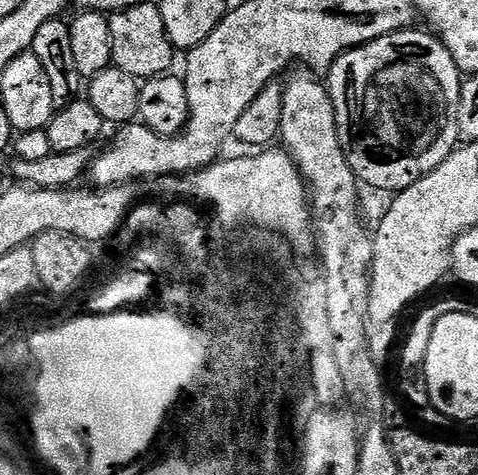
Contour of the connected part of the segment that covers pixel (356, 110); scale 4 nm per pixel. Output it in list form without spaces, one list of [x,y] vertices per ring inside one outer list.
[[[405,27],[396,30],[394,33],[386,33],[381,37],[375,37],[372,41],[365,42],[364,45],[355,45],[353,49],[348,49],[343,53],[326,73],[328,93],[334,103],[338,135],[340,136],[340,142],[344,144],[344,152],[347,153],[348,160],[352,162],[357,178],[365,186],[377,191],[383,191],[383,189],[392,189],[391,191],[409,189],[419,177],[424,177],[430,171],[438,168],[451,155],[452,150],[457,148],[458,142],[461,140],[461,138],[459,139],[460,125],[462,126],[460,116],[461,71],[454,63],[454,55],[450,55],[450,51],[435,33],[431,31],[423,33],[422,30],[416,28]]]

